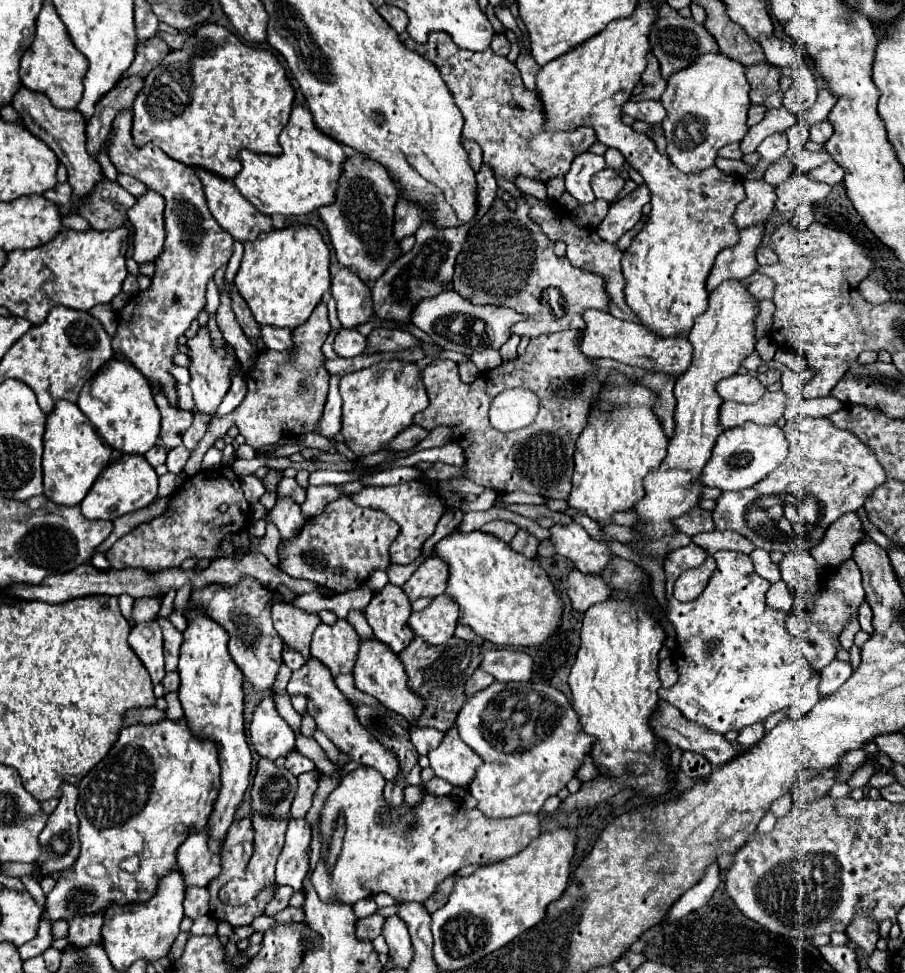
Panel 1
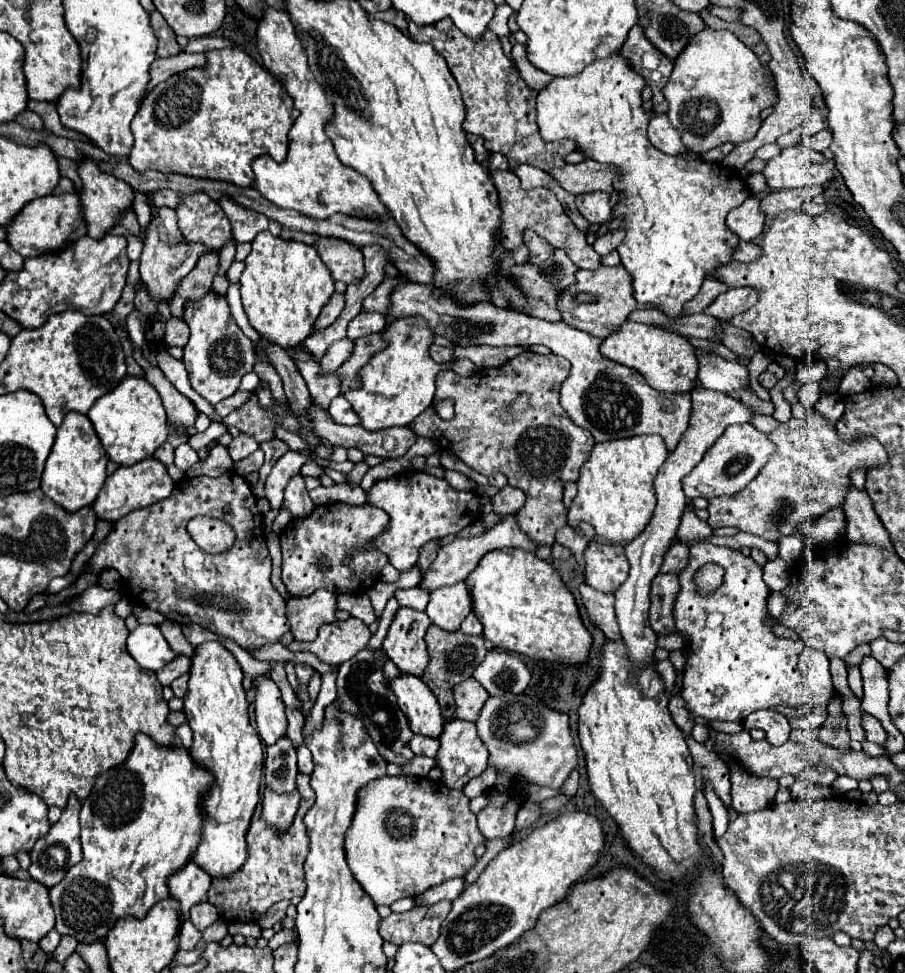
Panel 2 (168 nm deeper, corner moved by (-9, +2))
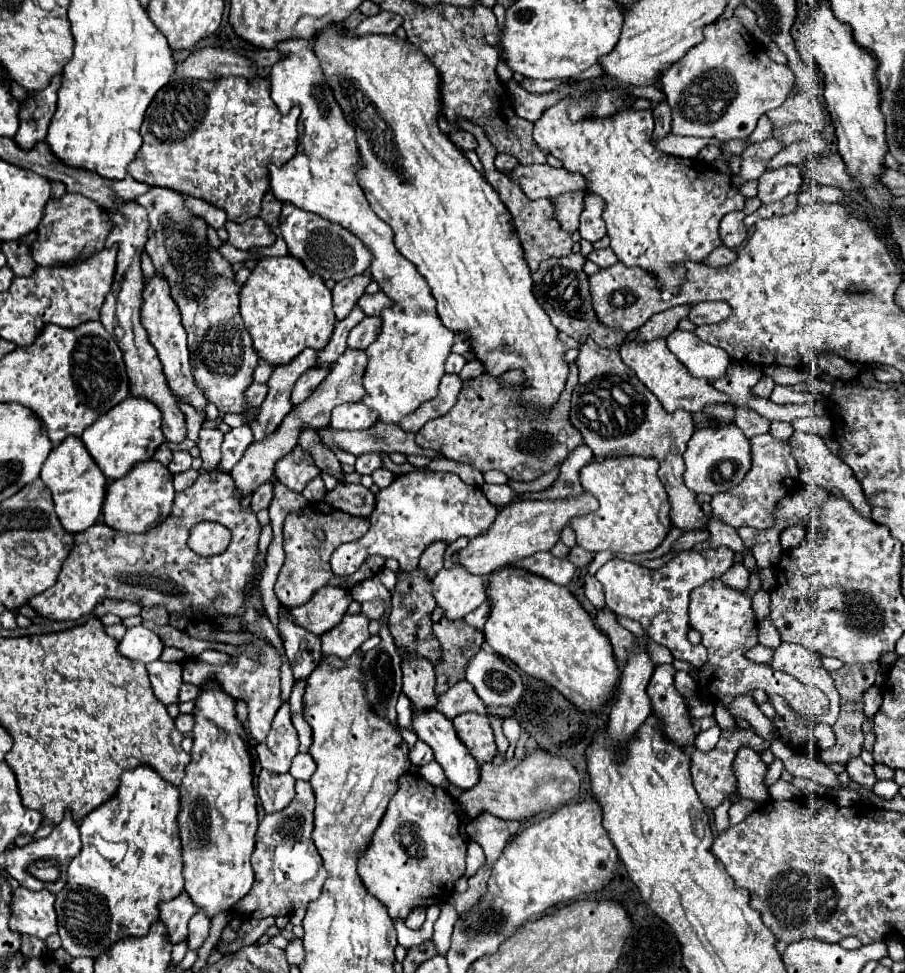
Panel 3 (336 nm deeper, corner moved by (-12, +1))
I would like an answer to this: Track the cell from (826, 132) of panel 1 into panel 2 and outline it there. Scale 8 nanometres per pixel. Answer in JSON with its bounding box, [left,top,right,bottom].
[801,129,831,151]

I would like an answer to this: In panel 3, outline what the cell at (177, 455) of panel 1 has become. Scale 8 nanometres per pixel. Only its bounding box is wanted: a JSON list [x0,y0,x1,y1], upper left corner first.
[168,450,192,474]

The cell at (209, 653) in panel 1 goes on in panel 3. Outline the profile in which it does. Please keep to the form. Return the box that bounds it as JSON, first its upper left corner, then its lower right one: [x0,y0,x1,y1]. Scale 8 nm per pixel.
[180,678,258,916]

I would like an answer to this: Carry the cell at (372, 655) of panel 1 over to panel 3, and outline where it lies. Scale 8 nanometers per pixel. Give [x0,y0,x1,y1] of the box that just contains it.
[412,708,480,790]

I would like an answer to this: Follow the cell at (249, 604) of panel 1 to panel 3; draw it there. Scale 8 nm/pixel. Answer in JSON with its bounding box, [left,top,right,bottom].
[30,472,264,632]

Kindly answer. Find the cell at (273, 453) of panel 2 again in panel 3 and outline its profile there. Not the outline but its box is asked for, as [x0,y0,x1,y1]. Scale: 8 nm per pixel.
[250,350,316,440]

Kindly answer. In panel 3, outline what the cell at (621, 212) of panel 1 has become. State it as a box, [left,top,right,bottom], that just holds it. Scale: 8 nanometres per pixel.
[588,248,618,268]

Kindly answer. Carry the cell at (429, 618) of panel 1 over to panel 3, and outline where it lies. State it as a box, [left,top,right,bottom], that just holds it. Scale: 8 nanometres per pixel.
[432,566,486,620]

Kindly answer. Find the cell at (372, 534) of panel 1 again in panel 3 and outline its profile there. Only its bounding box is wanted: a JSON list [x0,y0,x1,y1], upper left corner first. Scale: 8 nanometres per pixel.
[276,502,384,608]

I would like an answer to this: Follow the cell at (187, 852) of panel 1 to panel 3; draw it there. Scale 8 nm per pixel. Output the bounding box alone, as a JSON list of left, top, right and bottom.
[160,894,196,944]

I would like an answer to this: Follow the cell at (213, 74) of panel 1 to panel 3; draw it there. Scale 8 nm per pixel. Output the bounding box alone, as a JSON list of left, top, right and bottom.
[128,78,300,222]

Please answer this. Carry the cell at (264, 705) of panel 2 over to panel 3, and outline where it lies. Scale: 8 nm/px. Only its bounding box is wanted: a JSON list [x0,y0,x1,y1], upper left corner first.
[182,638,282,742]

